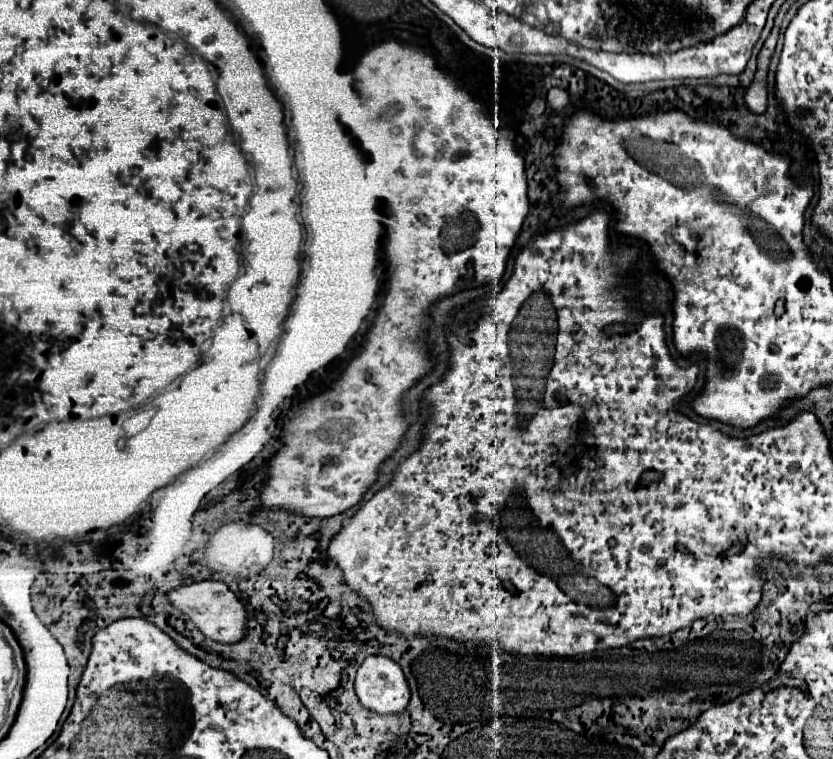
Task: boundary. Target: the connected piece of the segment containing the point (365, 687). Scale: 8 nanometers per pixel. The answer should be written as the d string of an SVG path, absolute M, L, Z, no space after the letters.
M368 657L354 681L360 703L378 715L398 715L410 703L410 687L402 667L388 657Z

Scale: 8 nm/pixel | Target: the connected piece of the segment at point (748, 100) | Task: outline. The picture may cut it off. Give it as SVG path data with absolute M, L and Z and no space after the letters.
M754 75L752 85L744 93L744 103L752 113L764 113L768 101L768 89L766 89L766 75Z

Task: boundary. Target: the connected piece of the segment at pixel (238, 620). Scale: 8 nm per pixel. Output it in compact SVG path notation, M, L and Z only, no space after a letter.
M212 579L198 581L198 583L188 583L188 585L180 585L176 589L170 589L166 593L166 597L208 639L218 641L218 643L236 643L244 637L244 629L246 629L244 605L236 599L236 595L224 583L212 581Z

